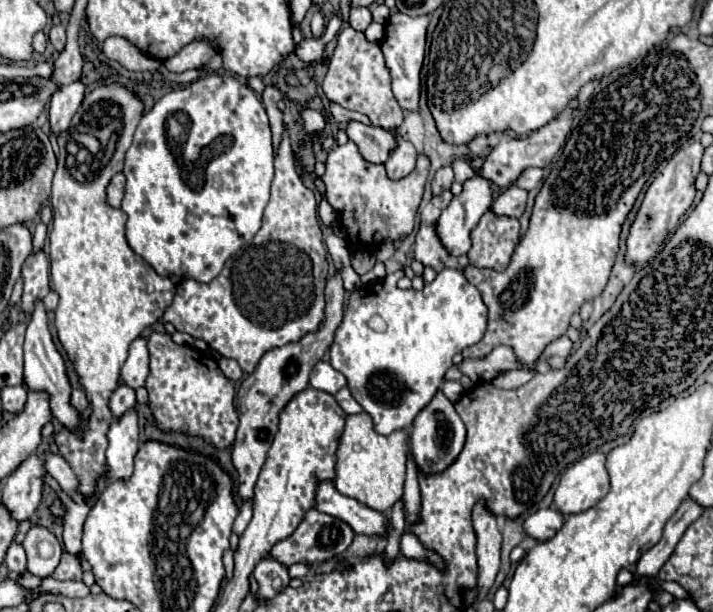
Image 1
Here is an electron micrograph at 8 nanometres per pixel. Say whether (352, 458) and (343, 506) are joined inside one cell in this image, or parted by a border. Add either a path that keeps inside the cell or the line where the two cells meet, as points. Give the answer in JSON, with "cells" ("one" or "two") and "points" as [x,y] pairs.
{"cells":"two","points":[[332,481],[335,489],[341,495],[356,499],[359,503],[363,503],[363,505],[375,509],[375,511],[389,515]]}

